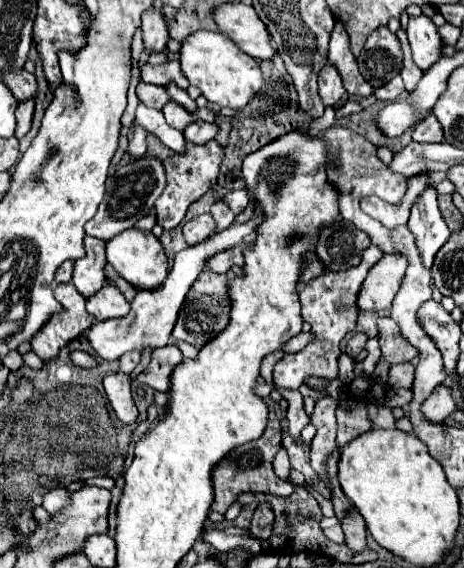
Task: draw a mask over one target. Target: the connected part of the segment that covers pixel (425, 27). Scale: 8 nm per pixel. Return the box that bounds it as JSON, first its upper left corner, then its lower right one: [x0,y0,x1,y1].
[408,17,442,71]

